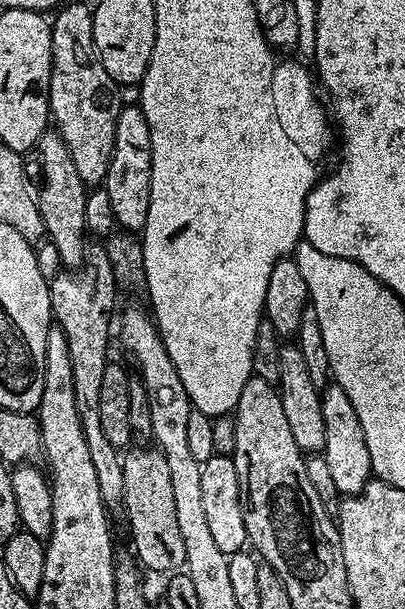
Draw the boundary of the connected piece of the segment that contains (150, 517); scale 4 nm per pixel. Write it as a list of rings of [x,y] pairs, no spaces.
[[[132,446],[122,456],[125,493],[121,507],[122,510],[127,510],[127,527],[131,530],[130,546],[136,560],[148,572],[175,573],[187,562],[185,537],[181,537],[181,528],[177,526],[177,508],[173,497],[172,475],[169,474],[169,461],[165,461],[158,446],[150,446]]]

